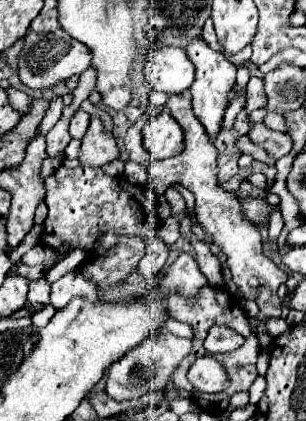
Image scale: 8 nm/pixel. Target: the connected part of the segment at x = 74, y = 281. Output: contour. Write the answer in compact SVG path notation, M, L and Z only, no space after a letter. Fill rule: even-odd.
M67 272L51 284L51 306L57 310L67 306L75 296L85 296L93 302L97 298L97 286L93 286L93 282L89 282L81 272Z

